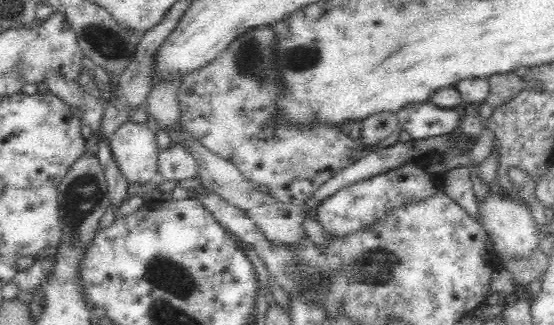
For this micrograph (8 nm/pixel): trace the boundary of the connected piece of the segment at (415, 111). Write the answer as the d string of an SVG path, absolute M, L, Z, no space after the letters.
M430 101L407 104L395 115L401 130L408 132L412 140L450 135L466 116L464 109L443 109Z

